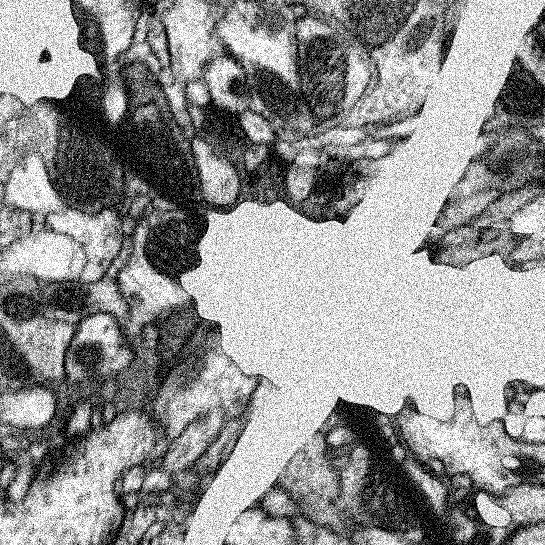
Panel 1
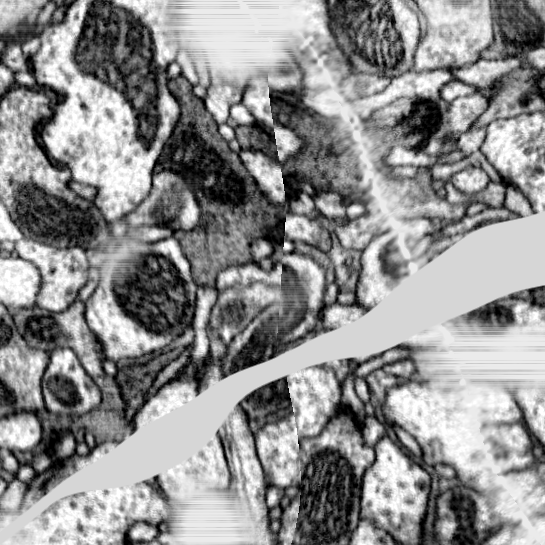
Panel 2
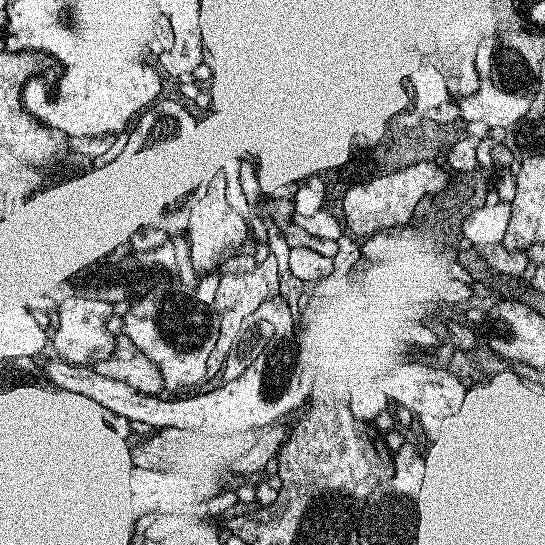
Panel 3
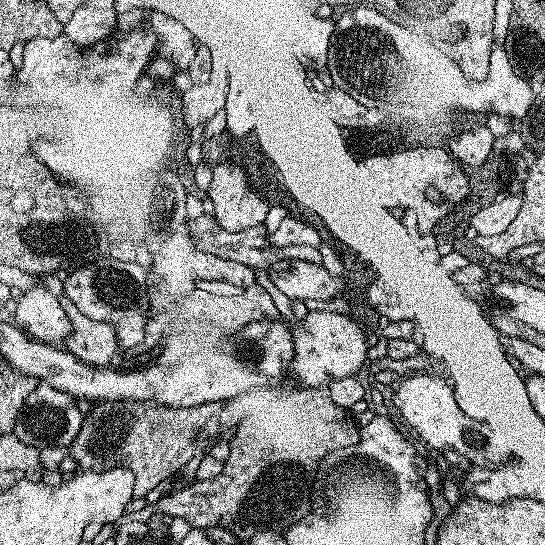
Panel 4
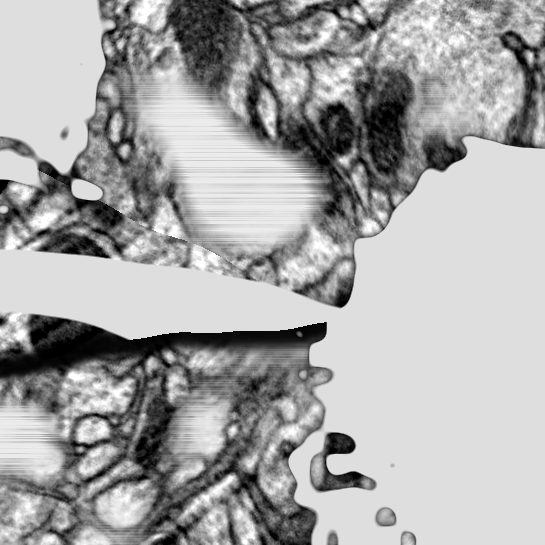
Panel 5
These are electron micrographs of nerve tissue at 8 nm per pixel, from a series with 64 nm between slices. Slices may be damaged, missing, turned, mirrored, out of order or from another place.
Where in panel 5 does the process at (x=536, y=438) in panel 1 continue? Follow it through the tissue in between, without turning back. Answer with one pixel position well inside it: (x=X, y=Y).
(x=89, y=430)

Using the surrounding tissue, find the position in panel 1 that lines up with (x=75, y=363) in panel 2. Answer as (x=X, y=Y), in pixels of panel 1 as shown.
(x=108, y=326)

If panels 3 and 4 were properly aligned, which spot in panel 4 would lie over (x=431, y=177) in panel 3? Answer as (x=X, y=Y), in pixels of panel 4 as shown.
(x=438, y=168)

